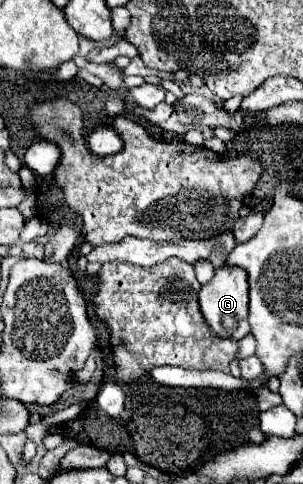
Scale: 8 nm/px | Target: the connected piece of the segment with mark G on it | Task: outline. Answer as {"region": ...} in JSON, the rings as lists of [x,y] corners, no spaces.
{"region":[[[220,267],[210,283],[202,285],[200,293],[200,311],[204,315],[206,325],[210,331],[220,339],[234,339],[240,341],[250,333],[248,325],[248,281],[240,267]]]}

